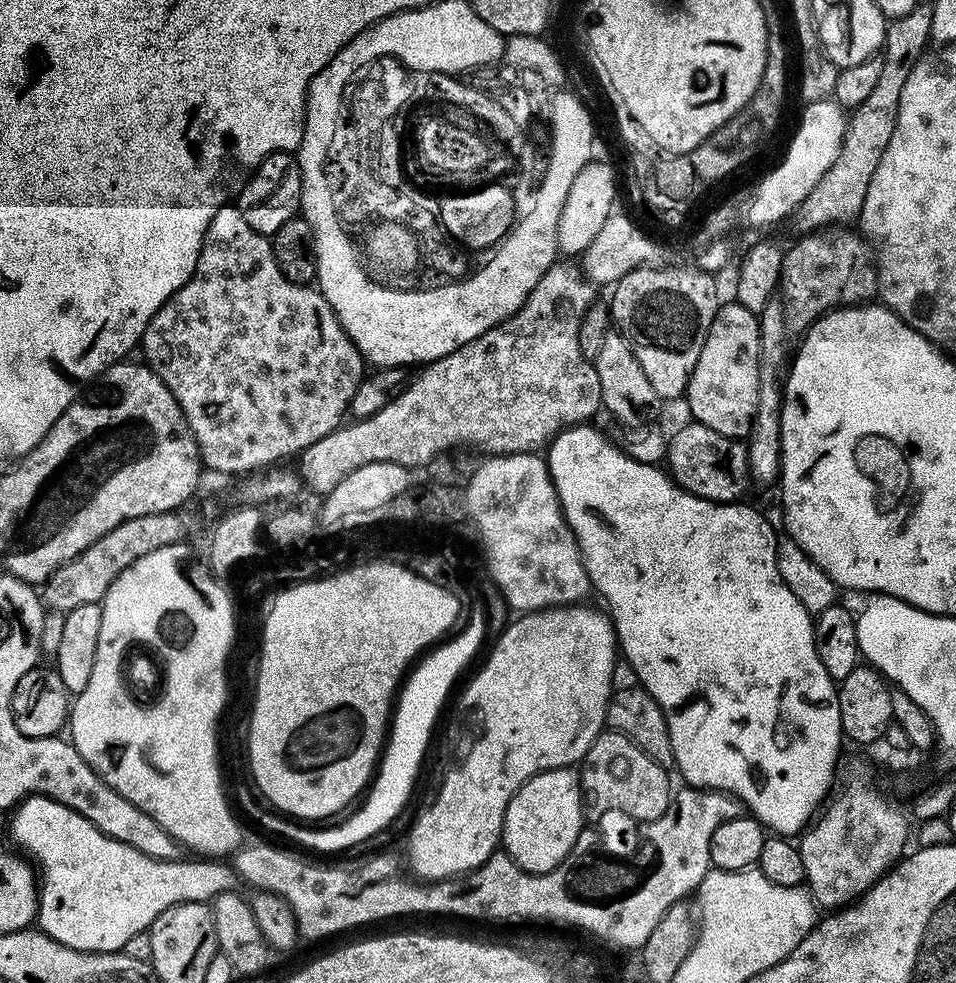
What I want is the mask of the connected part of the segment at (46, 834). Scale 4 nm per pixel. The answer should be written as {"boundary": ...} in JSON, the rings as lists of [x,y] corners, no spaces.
{"boundary":[[[25,796],[12,814],[11,843],[44,867],[38,884],[39,931],[74,950],[119,952],[134,934],[149,931],[162,910],[182,902],[208,904],[217,892],[235,892],[240,886],[234,868],[225,880],[220,877],[219,859],[155,860],[102,834],[82,814],[49,796]]]}

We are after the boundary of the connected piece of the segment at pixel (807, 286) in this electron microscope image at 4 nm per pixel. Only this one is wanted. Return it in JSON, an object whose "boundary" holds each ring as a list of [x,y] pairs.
{"boundary":[[[836,227],[801,235],[801,240],[783,253],[778,296],[785,309],[823,314],[834,308],[847,308],[877,299],[880,277],[873,245],[859,231]]]}

